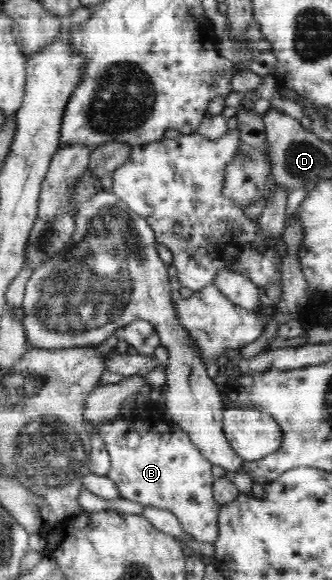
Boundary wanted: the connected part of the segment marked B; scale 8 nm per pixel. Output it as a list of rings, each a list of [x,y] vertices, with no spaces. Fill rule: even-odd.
[[[169,416],[169,431],[149,431],[144,423],[113,421],[100,427],[101,438],[111,457],[107,476],[117,484],[119,495],[144,507],[168,509],[184,531],[197,541],[215,543],[218,535],[218,509],[213,493],[213,463],[203,458],[189,434]]]

